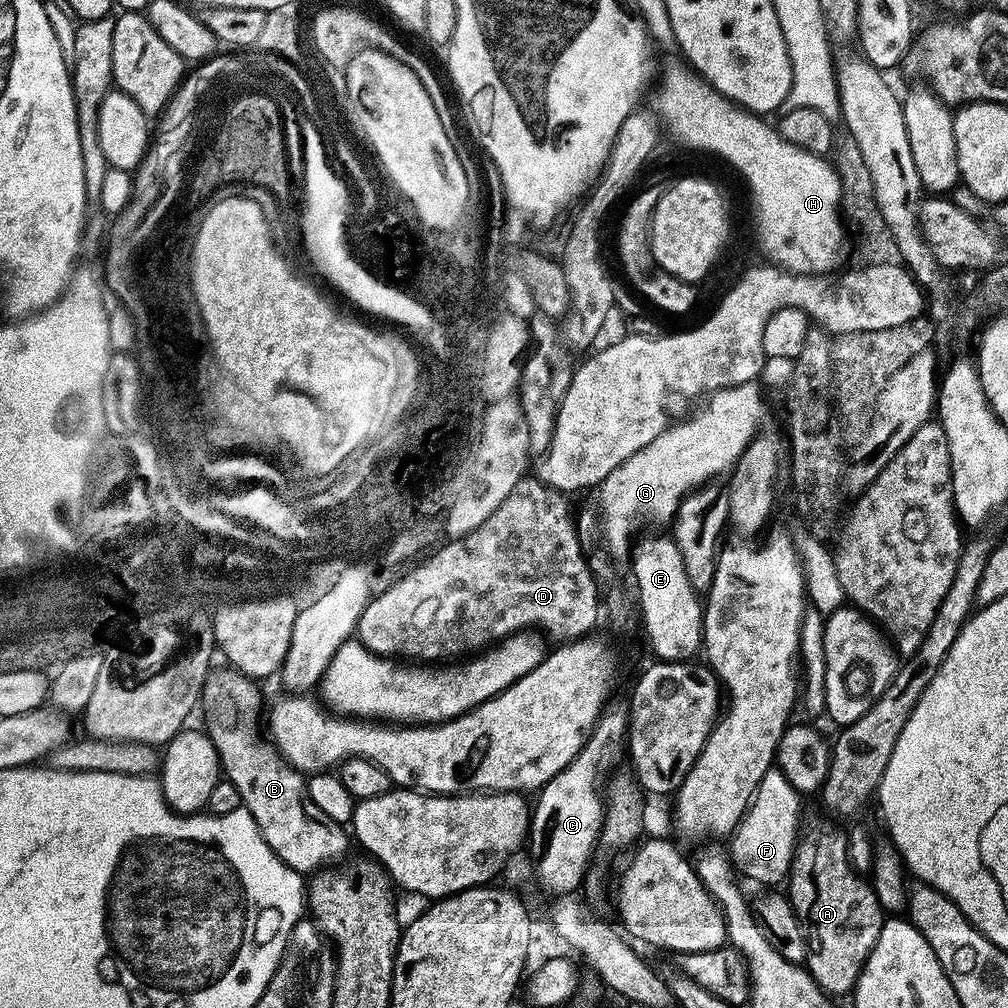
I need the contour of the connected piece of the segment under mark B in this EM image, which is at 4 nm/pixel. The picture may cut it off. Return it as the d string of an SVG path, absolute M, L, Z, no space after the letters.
M224 666L221 672L214 672L205 679L204 687L200 689L198 708L200 712L204 711L203 727L220 756L220 766L227 783L238 790L241 805L254 818L266 846L270 846L273 854L287 868L301 874L315 873L315 868L320 868L331 860L342 859L348 848L348 840L350 844L349 833L322 813L313 811L306 795L305 777L284 763L267 739L260 740L260 732L256 729L256 719L260 716L260 692L256 689L259 687L249 677L231 667Z

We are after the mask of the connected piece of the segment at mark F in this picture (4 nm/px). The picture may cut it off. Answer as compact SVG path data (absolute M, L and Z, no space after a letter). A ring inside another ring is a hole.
M770 770L764 775L730 840L730 859L741 877L749 876L760 884L768 884L764 886L776 886L787 877L802 815L800 800L801 793L786 782L780 771Z

